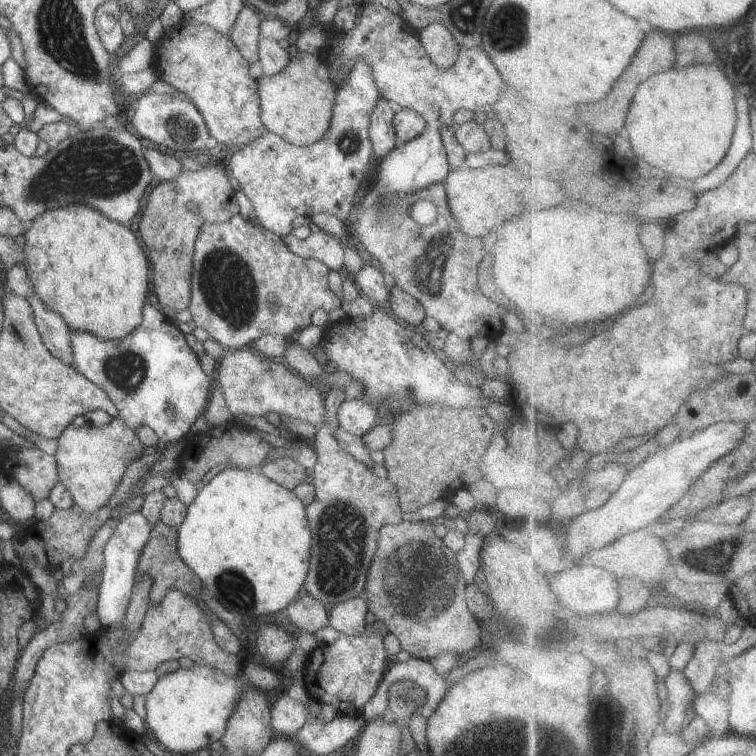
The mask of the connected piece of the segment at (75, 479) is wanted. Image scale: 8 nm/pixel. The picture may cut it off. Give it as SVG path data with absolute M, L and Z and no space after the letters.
M113 417L110 424L99 427L88 422L83 426L70 423L56 440L58 450L54 458L59 482L69 490L75 504L88 512L94 512L110 500L119 487L126 467L144 452L144 446L136 433L118 417Z

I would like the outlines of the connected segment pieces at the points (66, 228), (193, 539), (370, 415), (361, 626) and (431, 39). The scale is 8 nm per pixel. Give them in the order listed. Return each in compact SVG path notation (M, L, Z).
M73 204L70 206L61 206L53 209L48 209L44 214L37 216L31 227L25 232L25 245L23 247L22 261L27 270L27 282L35 291L36 296L44 303L44 306L51 311L56 311L66 321L68 328L71 331L82 331L96 335L99 339L105 341L113 341L123 339L128 336L140 323L143 321L143 308L146 304L146 294L152 289L151 277L148 276L148 258L147 254L142 250L138 243L138 238L130 227L122 223L116 224L108 218L104 218L102 214L98 214L96 210L86 205Z
M240 467L216 470L209 475L187 508L184 522L177 528L180 558L193 570L203 587L241 619L284 612L298 597L308 576L311 542L306 507L293 491L266 477L264 471Z
M346 399L338 407L336 424L340 429L362 438L374 425L384 417L376 408L360 399Z
M362 597L341 602L332 608L328 624L349 637L361 635L367 627L368 610L367 602Z
M438 23L426 25L417 36L438 68L446 70L456 62L461 46L445 26Z

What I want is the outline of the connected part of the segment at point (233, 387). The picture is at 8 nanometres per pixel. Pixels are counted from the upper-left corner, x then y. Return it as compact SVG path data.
M251 347L244 349L225 349L223 357L218 361L214 377L216 382L222 386L226 404L234 416L233 421L236 421L239 414L265 416L268 412L275 412L283 418L284 422L286 420L296 419L318 428L320 425L323 425L327 417L324 408L325 394L320 392L317 384L306 382L296 373L292 374L286 366L273 362L271 358L260 356Z

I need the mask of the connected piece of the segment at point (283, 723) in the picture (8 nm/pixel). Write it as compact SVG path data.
M285 692L271 707L271 725L277 736L294 737L309 719L307 707Z

